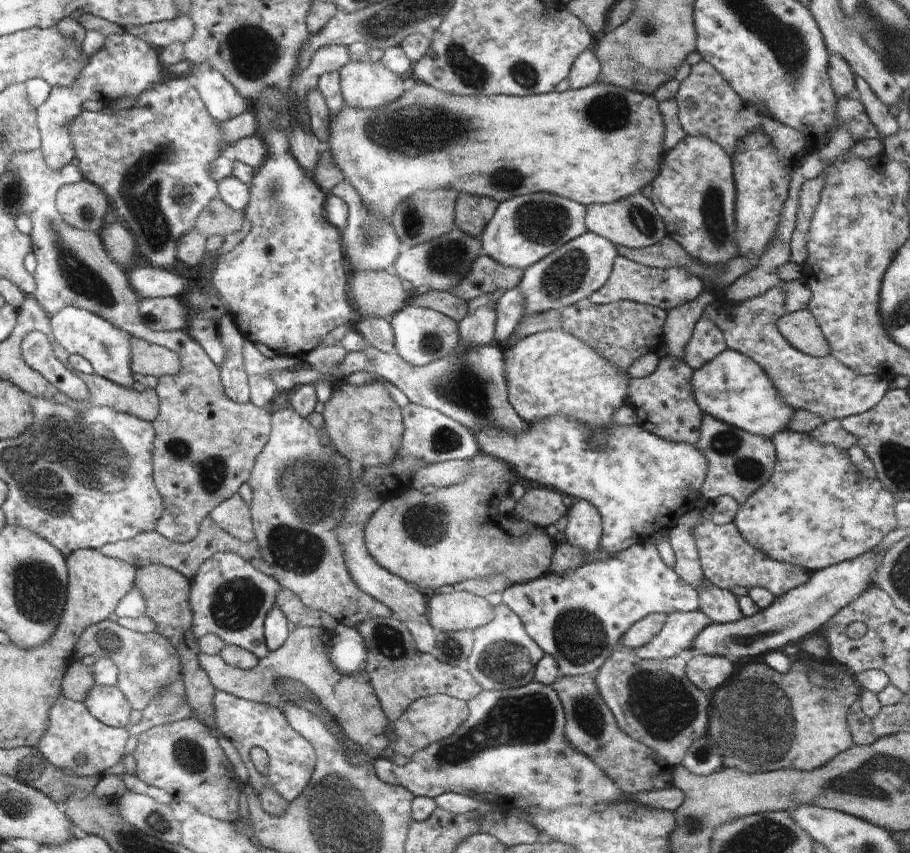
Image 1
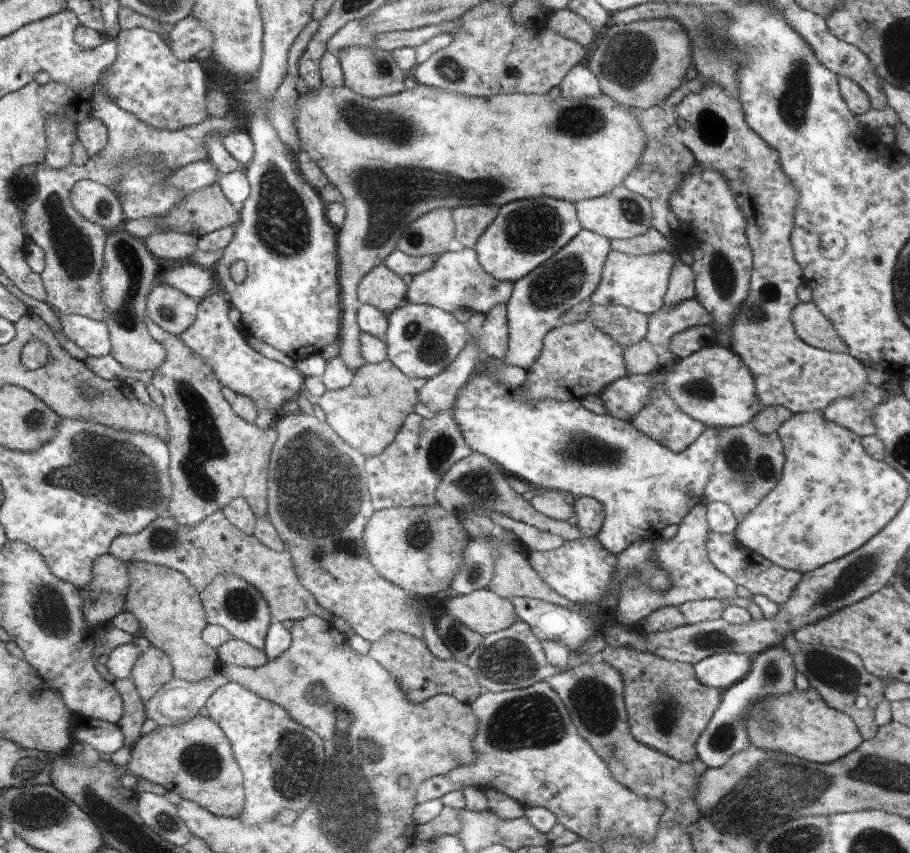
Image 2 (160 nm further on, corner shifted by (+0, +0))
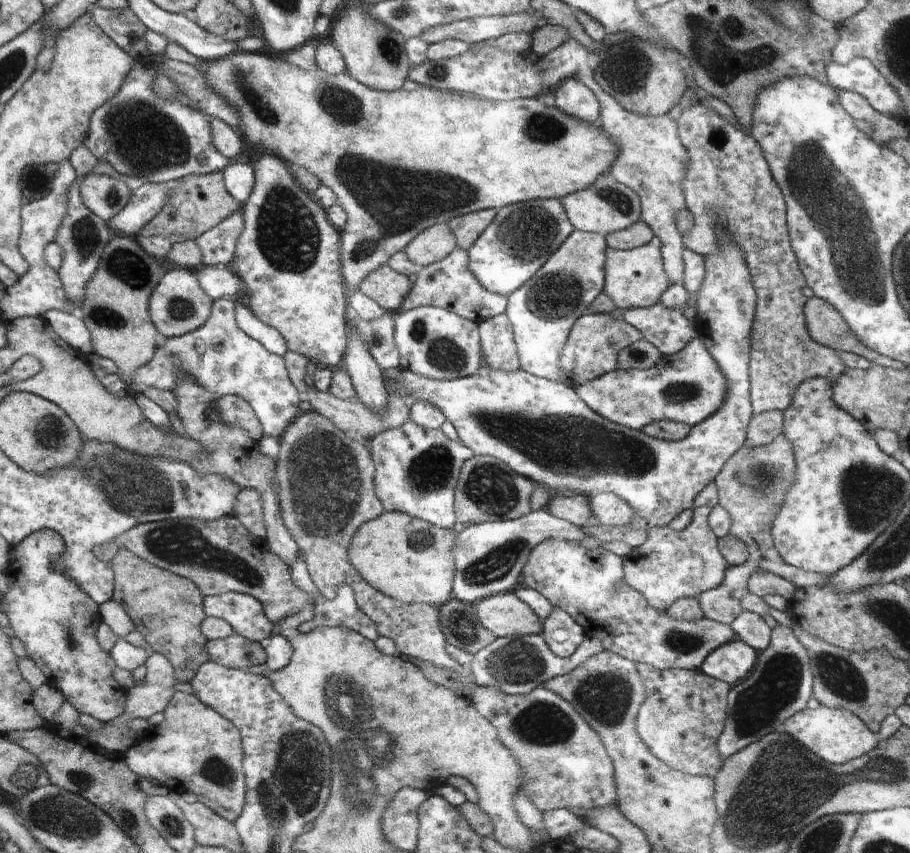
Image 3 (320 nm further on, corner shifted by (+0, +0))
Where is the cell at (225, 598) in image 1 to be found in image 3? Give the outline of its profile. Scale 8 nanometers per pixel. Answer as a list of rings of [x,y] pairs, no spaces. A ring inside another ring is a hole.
[[[224,593],[206,596],[206,614],[228,621],[236,633],[253,641],[265,642],[273,624],[264,612],[264,606],[252,595],[244,593]]]

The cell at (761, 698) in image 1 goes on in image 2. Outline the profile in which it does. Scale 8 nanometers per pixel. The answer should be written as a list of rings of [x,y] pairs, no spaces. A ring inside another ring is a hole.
[[[811,686],[805,692],[795,689],[788,694],[780,694],[779,697],[766,700],[762,705],[755,706],[755,712],[752,710],[750,721],[747,724],[748,738],[750,744],[758,748],[766,749],[772,752],[782,752],[791,754],[793,757],[800,757],[815,763],[831,763],[851,752],[854,752],[863,741],[856,723],[842,711],[829,707],[818,694],[816,689]]]

